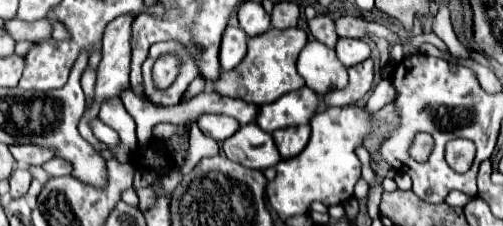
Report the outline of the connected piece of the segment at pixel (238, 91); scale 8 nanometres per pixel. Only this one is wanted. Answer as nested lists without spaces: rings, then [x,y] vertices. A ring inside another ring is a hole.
[[[299,27],[293,29],[269,29],[263,35],[250,37],[247,53],[241,63],[229,71],[223,71],[223,85],[227,97],[243,99],[253,105],[267,105],[277,101],[281,95],[301,89],[303,77],[297,73],[297,55],[307,43],[307,33]],[[245,65],[245,67],[243,67]]]

